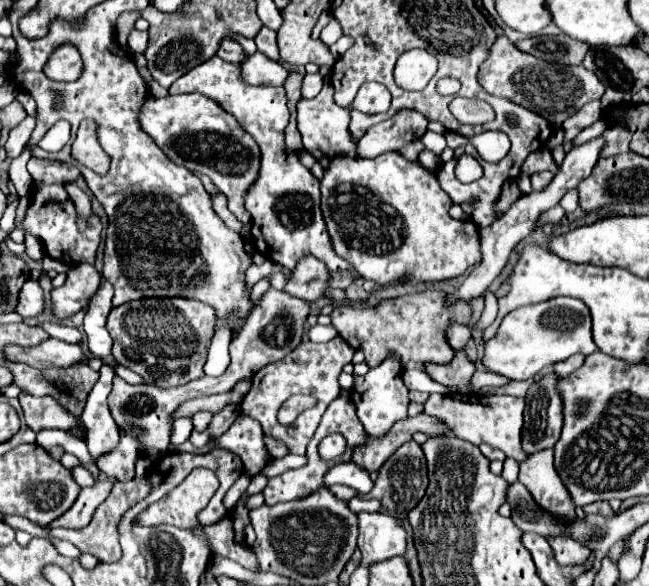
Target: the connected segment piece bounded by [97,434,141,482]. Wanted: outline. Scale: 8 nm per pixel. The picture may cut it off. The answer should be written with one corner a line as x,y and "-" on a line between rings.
121,434
119,446
107,456
99,458
97,466
107,478
115,478
119,482
131,480
135,476
135,458
141,456
141,446
137,440

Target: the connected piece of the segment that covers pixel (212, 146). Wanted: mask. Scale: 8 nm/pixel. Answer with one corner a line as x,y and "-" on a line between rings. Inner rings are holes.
167,94
165,98
149,96
145,100
139,110
139,124
169,156
169,160
195,174
207,174
227,196
229,210
237,216
239,222
247,224
251,220
243,206
243,196
257,178
259,148
255,140
241,130
231,114
201,94

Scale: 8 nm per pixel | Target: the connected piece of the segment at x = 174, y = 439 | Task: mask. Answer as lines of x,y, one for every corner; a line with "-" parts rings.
181,418
173,422
173,432
171,432
171,446
179,446
189,440
189,434
193,430
191,418

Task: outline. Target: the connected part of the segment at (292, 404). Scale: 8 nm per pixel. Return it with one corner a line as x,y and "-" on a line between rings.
291,396
279,410
279,422
281,424
293,424
295,418
305,410
305,408
311,408
315,404
315,398
311,396

